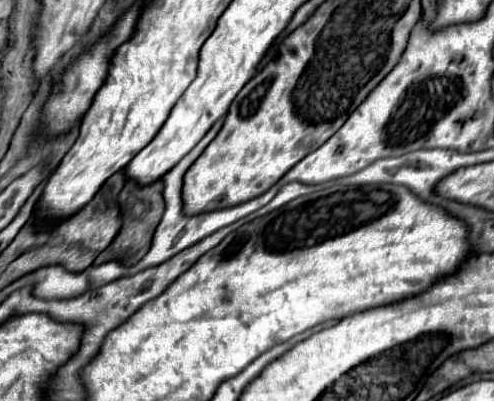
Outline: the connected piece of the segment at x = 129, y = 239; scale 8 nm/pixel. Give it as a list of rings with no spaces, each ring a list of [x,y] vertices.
[[[127,180],[125,192],[119,198],[121,212],[123,212],[123,226],[121,226],[117,238],[111,242],[111,246],[97,256],[95,264],[103,264],[103,262],[109,262],[109,260],[115,260],[121,254],[121,262],[131,266],[131,264],[135,264],[149,250],[153,232],[155,232],[155,228],[157,228],[157,224],[159,224],[159,220],[163,216],[163,210],[165,210],[161,192],[163,192],[163,182],[161,180],[157,180],[157,182],[149,184],[149,186],[139,186],[133,180]]]

